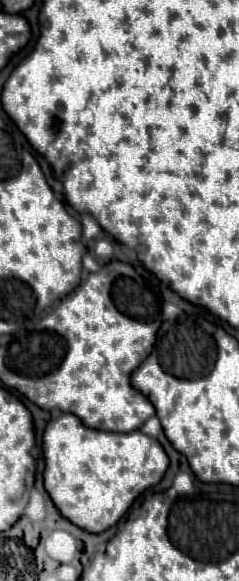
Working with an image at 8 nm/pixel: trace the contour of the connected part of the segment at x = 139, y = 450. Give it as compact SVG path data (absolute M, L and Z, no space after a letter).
M71 413L47 423L43 459L43 485L57 511L73 525L95 535L113 527L145 489L161 481L169 465L157 439L141 431L111 433L89 429Z

